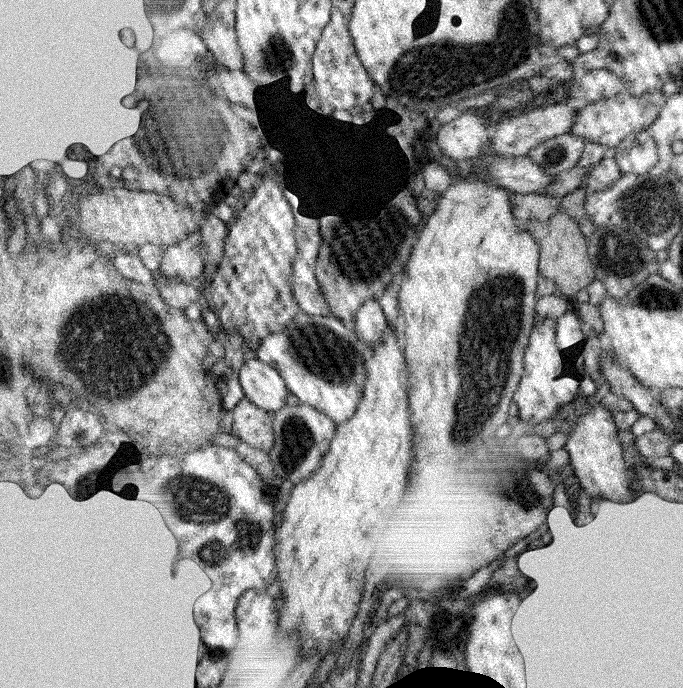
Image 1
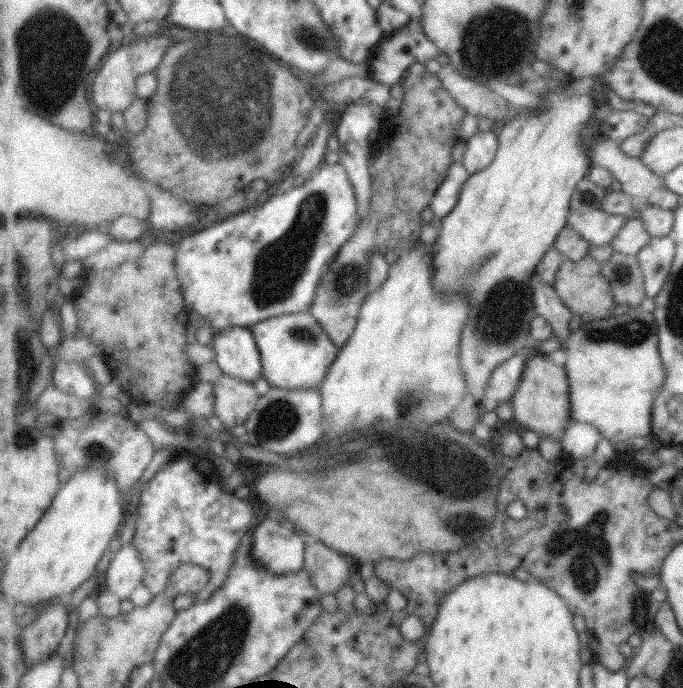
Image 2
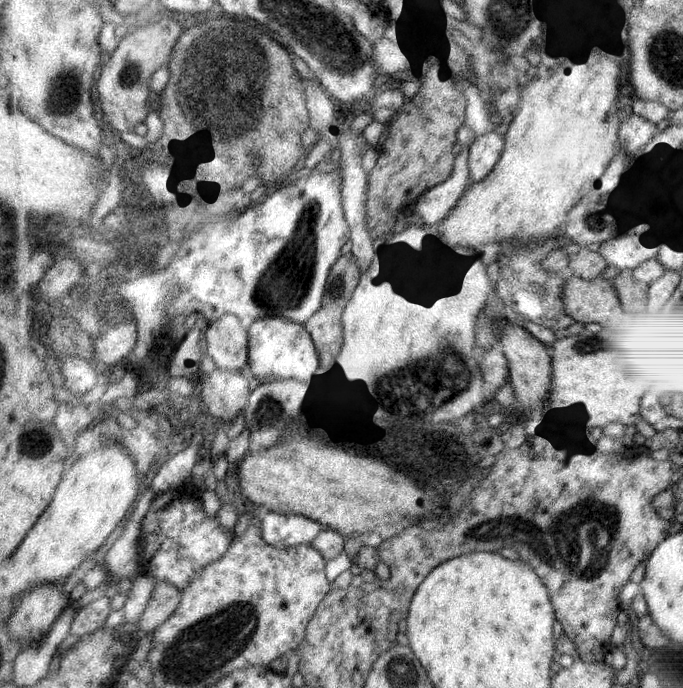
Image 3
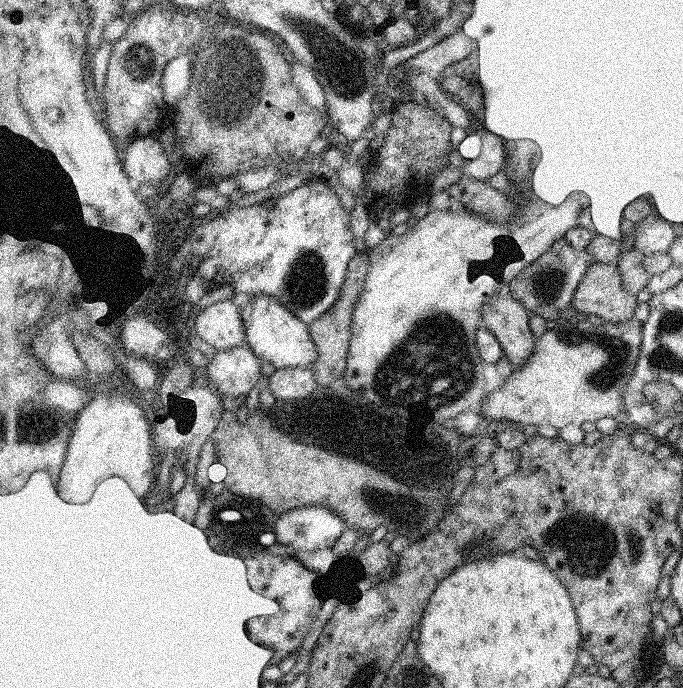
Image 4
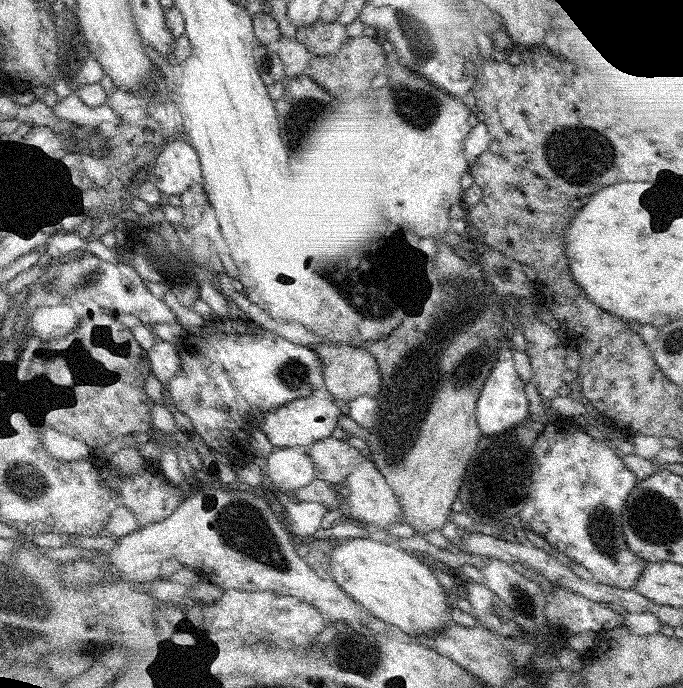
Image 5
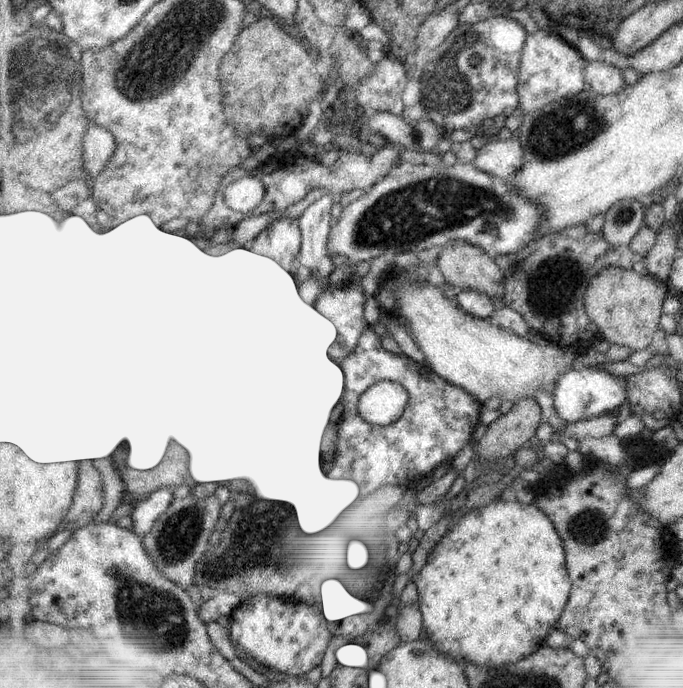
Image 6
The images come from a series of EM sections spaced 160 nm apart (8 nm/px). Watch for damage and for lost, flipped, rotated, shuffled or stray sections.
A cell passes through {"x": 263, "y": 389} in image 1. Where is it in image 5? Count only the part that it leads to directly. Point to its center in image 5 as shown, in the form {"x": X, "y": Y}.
{"x": 289, "y": 469}

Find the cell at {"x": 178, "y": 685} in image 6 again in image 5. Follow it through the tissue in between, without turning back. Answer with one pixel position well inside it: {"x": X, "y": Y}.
{"x": 667, "y": 581}

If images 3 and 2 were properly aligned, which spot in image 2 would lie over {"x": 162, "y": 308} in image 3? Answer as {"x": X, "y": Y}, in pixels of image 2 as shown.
{"x": 153, "y": 304}

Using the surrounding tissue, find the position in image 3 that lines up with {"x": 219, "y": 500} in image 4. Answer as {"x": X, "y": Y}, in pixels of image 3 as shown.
{"x": 214, "y": 501}

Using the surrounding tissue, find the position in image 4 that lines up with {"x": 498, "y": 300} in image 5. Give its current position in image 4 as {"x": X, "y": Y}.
{"x": 417, "y": 489}

